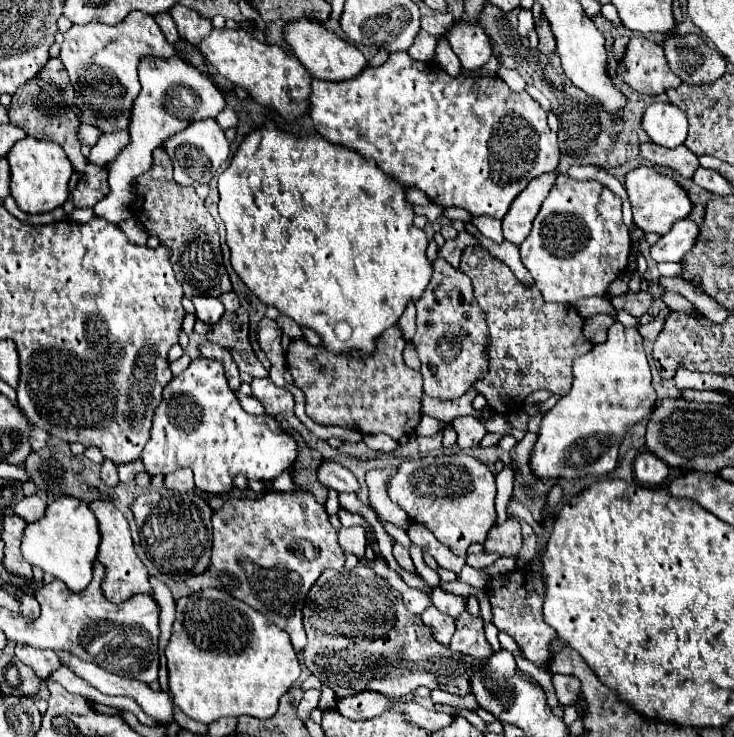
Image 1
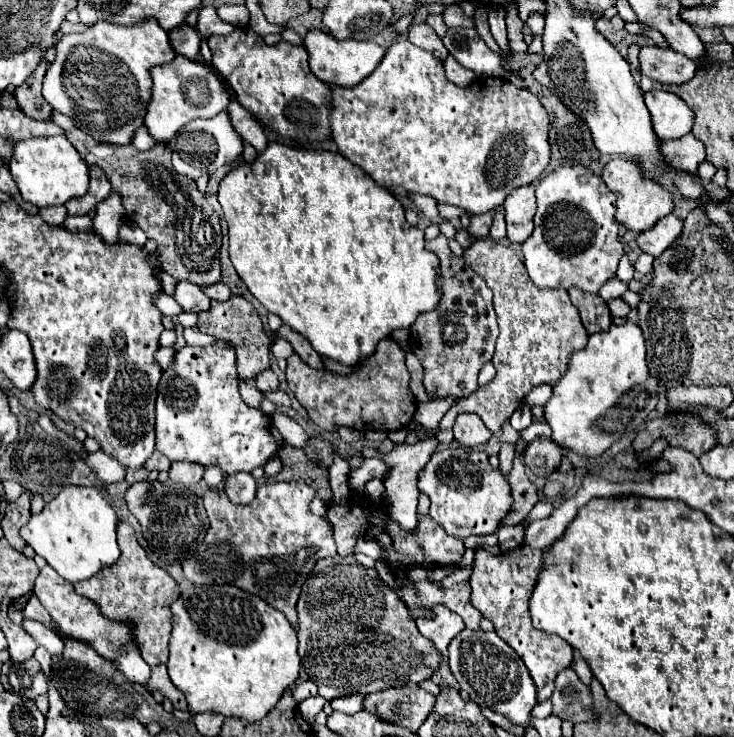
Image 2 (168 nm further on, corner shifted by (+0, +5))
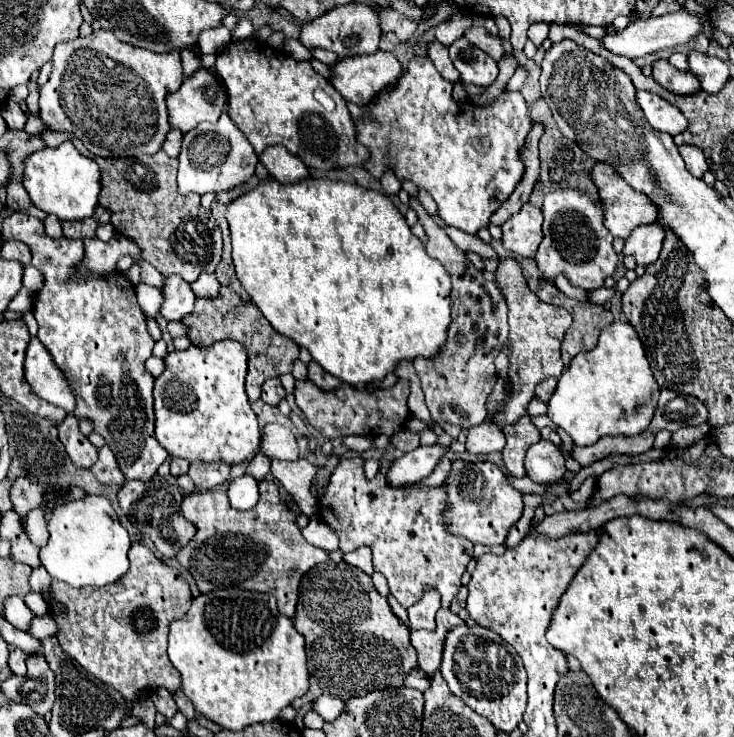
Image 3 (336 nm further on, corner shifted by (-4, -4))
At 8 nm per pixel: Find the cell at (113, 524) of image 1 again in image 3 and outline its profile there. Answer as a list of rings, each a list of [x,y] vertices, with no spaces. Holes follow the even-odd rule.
[[[131,545],[129,561],[129,571],[117,583],[105,587],[73,589],[61,581],[51,581],[51,595],[57,603],[63,605],[63,611],[53,611],[53,619],[59,627],[57,641],[61,643],[61,649],[71,655],[71,659],[75,659],[85,671],[95,675],[101,683],[117,689],[125,701],[125,707],[133,705],[139,691],[151,693],[163,687],[169,693],[175,693],[177,689],[181,689],[181,677],[167,657],[167,633],[169,623],[175,617],[183,617],[193,601],[189,583],[183,579],[183,575],[175,567],[169,567],[165,561],[161,561],[147,545]]]

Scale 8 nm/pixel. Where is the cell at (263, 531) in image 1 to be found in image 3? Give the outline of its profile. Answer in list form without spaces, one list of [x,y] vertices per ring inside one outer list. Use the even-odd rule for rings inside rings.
[[[259,481],[259,501],[247,511],[233,509],[225,489],[185,495],[181,511],[185,519],[197,527],[197,535],[175,555],[175,559],[189,569],[201,593],[225,587],[273,593],[279,611],[285,617],[293,617],[301,575],[311,567],[329,561],[323,549],[317,549],[303,539],[301,529],[295,523],[297,515],[291,513],[279,497],[275,481]]]

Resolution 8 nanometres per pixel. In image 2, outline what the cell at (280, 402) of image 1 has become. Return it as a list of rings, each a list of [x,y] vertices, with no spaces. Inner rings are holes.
[[[273,370],[261,372],[255,380],[257,380],[257,388],[259,388],[261,392],[269,392],[269,390],[277,390],[277,388],[279,388],[279,378],[275,376]]]

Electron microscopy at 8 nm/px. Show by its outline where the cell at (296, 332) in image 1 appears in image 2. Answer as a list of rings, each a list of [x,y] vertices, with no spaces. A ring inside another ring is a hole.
[[[285,324],[277,330],[277,336],[281,336],[281,338],[285,338],[285,340],[289,340],[291,342],[291,346],[295,348],[295,352],[307,362],[307,364],[311,364],[313,368],[323,368],[323,362],[321,362],[321,356],[313,350],[313,346],[307,342],[307,338],[303,338],[303,334],[299,334],[299,332],[293,332],[291,328],[287,328]]]

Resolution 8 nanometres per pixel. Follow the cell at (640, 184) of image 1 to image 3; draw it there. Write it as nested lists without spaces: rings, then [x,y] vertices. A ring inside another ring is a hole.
[[[595,163],[595,167],[591,169],[591,181],[595,183],[597,193],[599,193],[599,201],[605,207],[605,227],[609,229],[609,233],[613,237],[627,239],[635,227],[649,225],[649,223],[657,221],[657,207],[649,201],[649,197],[641,195],[631,185],[627,185],[621,179],[621,175],[617,171],[613,171],[613,167],[609,163]]]

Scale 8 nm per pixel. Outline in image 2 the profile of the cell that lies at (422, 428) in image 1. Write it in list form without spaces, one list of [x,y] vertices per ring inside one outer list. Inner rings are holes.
[[[524,404],[522,407],[517,409],[511,416],[510,423],[518,432],[527,428],[532,423],[531,408]]]

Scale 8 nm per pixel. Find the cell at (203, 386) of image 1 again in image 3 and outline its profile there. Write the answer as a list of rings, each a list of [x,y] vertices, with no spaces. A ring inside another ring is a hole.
[[[217,341],[209,347],[191,345],[185,351],[171,351],[163,357],[165,371],[155,379],[153,407],[155,407],[155,437],[169,455],[185,461],[225,461],[237,465],[245,461],[259,445],[261,431],[257,415],[253,413],[247,393],[247,351],[237,341]]]

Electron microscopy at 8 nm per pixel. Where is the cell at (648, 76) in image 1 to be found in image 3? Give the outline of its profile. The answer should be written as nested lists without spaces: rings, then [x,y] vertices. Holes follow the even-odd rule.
[[[669,61],[653,63],[653,79],[677,95],[695,95],[701,91],[701,85],[697,83],[695,75],[679,71]]]

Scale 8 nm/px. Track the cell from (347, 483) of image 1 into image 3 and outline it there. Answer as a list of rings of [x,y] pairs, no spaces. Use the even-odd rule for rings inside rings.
[[[439,443],[435,445],[419,445],[417,449],[413,449],[411,453],[401,455],[389,469],[389,483],[417,483],[423,477],[427,477],[437,463],[441,461],[441,457],[445,457],[449,451],[449,447],[443,447]]]

